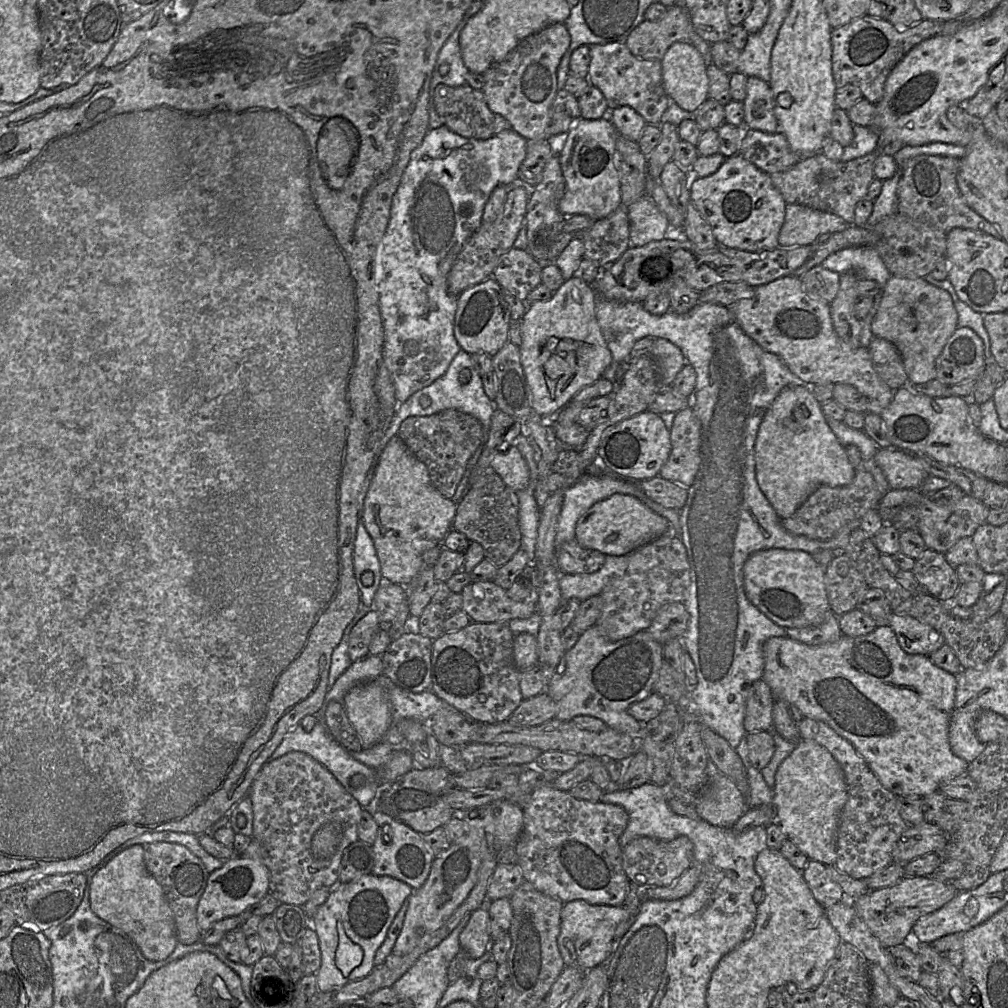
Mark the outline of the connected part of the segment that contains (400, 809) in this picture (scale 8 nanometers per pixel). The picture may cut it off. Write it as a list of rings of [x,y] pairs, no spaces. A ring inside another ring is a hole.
[[[444,766],[412,769],[393,783],[379,786],[379,794],[365,809],[371,815],[376,811],[383,812],[421,835],[427,834],[454,816],[454,809],[445,802],[446,794],[454,788],[452,776]]]

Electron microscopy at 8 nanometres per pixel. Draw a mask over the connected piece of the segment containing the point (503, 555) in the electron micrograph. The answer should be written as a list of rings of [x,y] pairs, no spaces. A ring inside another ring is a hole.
[[[485,468],[475,476],[474,482],[457,503],[452,529],[463,534],[469,542],[478,543],[483,549],[484,558],[496,567],[504,565],[521,545],[516,492],[505,485],[493,468]]]

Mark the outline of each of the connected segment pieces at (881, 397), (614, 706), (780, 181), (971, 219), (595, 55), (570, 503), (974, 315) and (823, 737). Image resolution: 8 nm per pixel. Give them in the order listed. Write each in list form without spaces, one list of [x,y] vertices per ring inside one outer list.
[[[792,274],[768,284],[754,287],[751,298],[744,298],[729,307],[743,331],[763,349],[778,355],[796,376],[813,387],[824,384],[850,384],[869,400],[869,411],[881,415],[891,403],[895,391],[876,372],[870,351],[860,346],[854,348],[837,335],[831,316],[831,306],[808,293],[801,278]]]
[[[593,625],[582,634],[574,646],[564,654],[559,672],[547,683],[545,692],[556,702],[555,718],[570,721],[578,715],[589,715],[602,720],[607,727],[636,736],[642,723],[628,712],[628,707],[653,693],[653,685],[663,661],[663,645],[647,631],[610,641]]]
[[[896,130],[880,131],[877,150],[850,161],[832,160],[822,152],[802,157],[791,168],[770,174],[771,180],[784,197],[786,203],[801,204],[813,209],[829,212],[843,218],[852,225],[858,202],[867,197],[870,183],[875,178],[874,164],[882,150],[897,140]]]
[[[918,155],[909,159],[897,187],[896,213],[932,225],[945,233],[953,228],[980,230],[1002,238],[999,229],[964,201],[957,185],[956,175],[960,160],[955,157]]]
[[[625,43],[593,44],[589,46],[590,63],[587,79],[603,94],[609,111],[620,106],[630,106],[647,124],[659,125],[670,99],[662,81],[660,60],[640,59],[629,51]]]
[[[586,472],[569,488],[564,490],[563,504],[557,523],[557,532],[555,536],[556,548],[565,542],[575,539],[575,529],[579,517],[595,503],[607,499],[614,494],[632,495],[640,500],[644,505],[655,513],[665,517],[670,524],[670,532],[674,535],[681,536],[680,514],[679,510],[665,508],[646,496],[640,488],[639,482],[634,482],[620,478],[609,472],[600,473]]]
[[[931,273],[926,275],[924,279],[928,283],[950,293],[958,313],[958,327],[968,327],[975,331],[983,340],[986,364],[996,362],[991,352],[990,337],[984,326],[983,314],[974,311],[970,306],[959,299],[955,288],[949,279],[939,281],[934,279]]]
[[[803,718],[799,731],[801,739],[813,740],[825,747],[840,764],[844,773],[848,797],[840,816],[837,838],[837,859],[835,862],[836,868],[855,879],[864,879],[889,866],[893,863],[892,854],[897,841],[909,827],[898,810],[897,795],[881,784],[854,746],[848,740],[838,735],[826,723],[811,718]]]

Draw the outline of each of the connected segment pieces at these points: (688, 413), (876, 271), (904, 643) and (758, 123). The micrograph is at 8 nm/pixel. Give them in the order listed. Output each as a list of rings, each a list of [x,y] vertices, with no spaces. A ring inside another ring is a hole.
[[[693,396],[691,397],[690,406],[678,411],[675,415],[673,426],[670,430],[671,452],[658,473],[660,477],[684,487],[689,487],[693,484],[701,464],[702,427],[700,420],[691,407],[692,402]]]
[[[870,246],[841,249],[829,255],[821,264],[839,274],[853,272],[860,279],[876,281],[882,288],[892,276],[878,252]]]
[[[892,612],[888,626],[895,632],[900,647],[908,654],[929,656],[945,644],[944,636],[934,627],[908,615]]]
[[[748,77],[744,104],[746,127],[766,133],[779,131],[774,112],[773,92],[769,83],[757,77]]]

